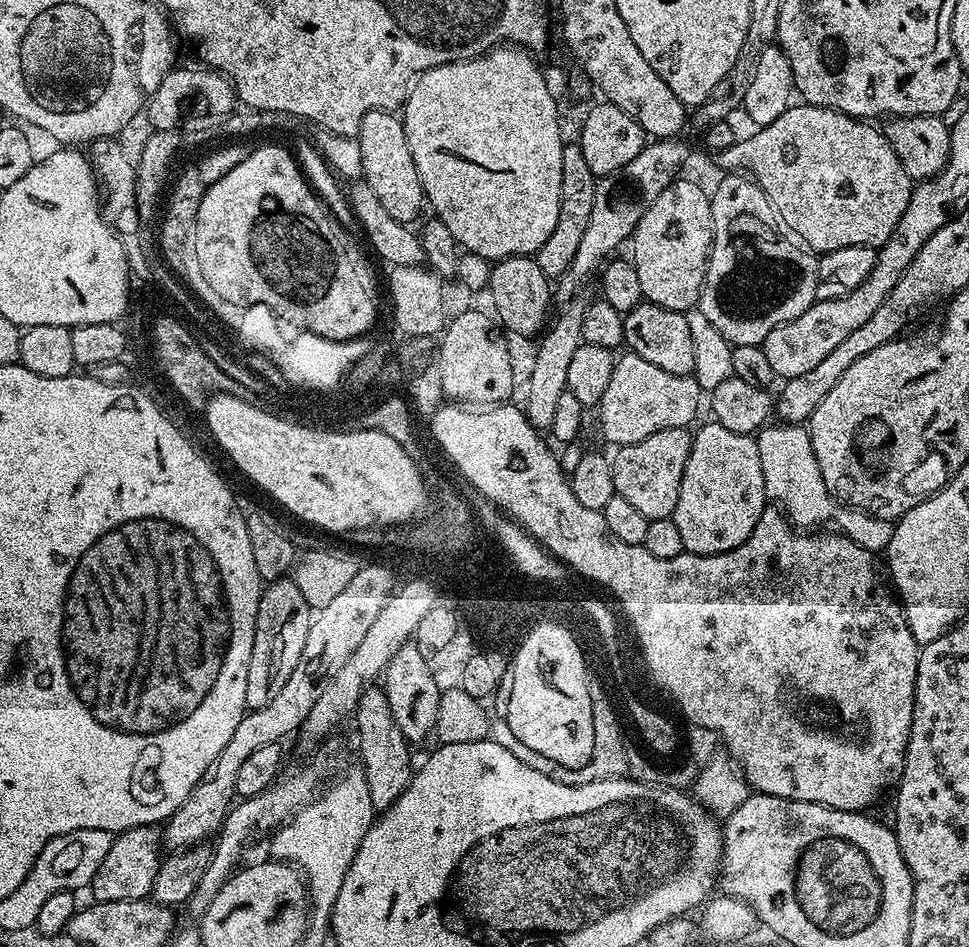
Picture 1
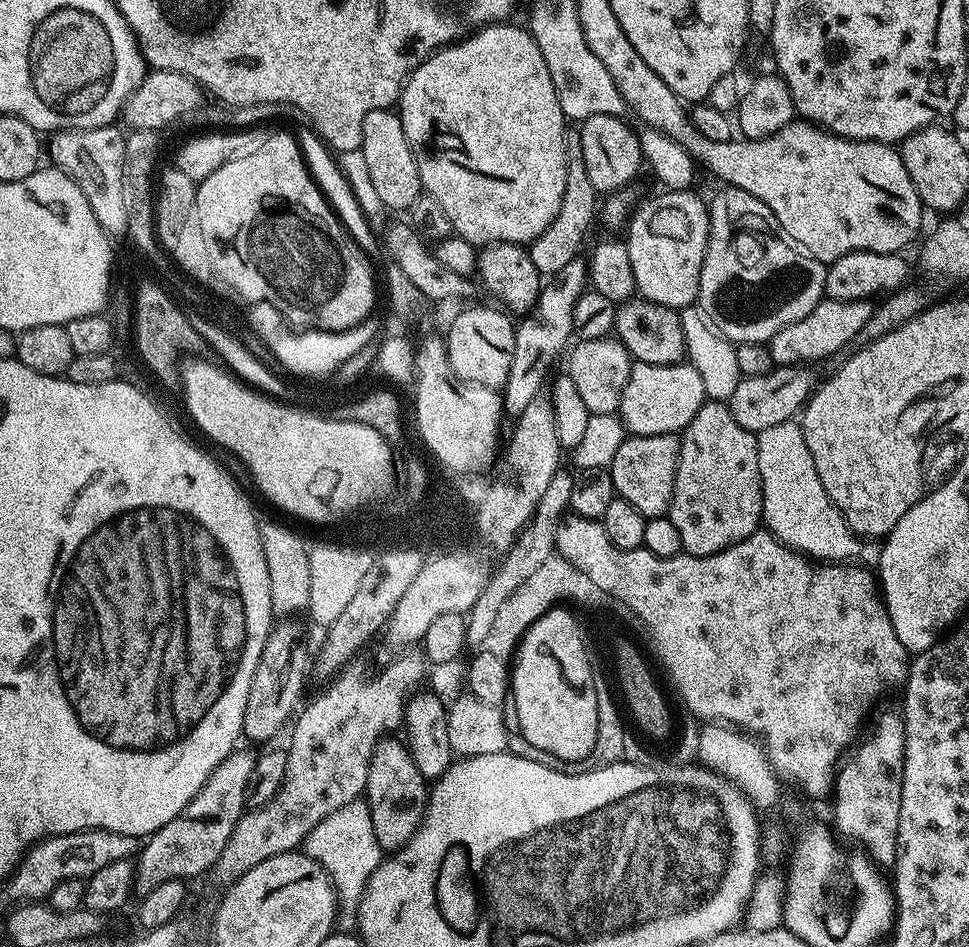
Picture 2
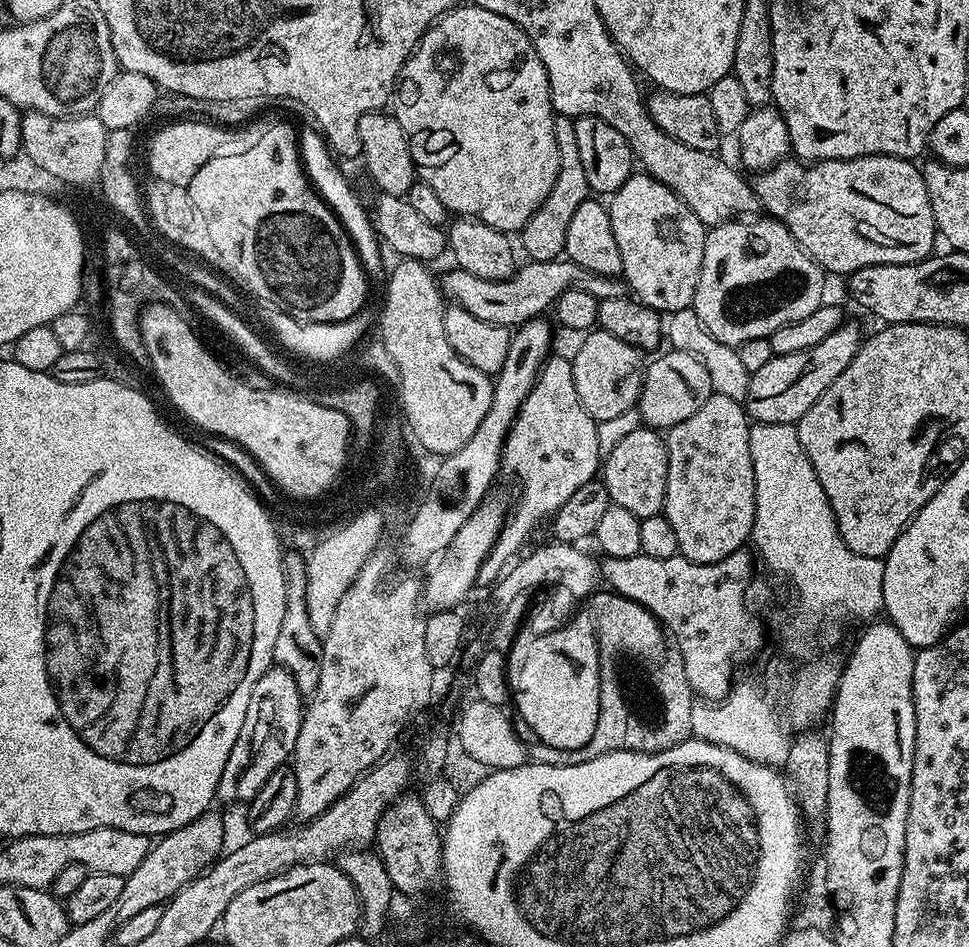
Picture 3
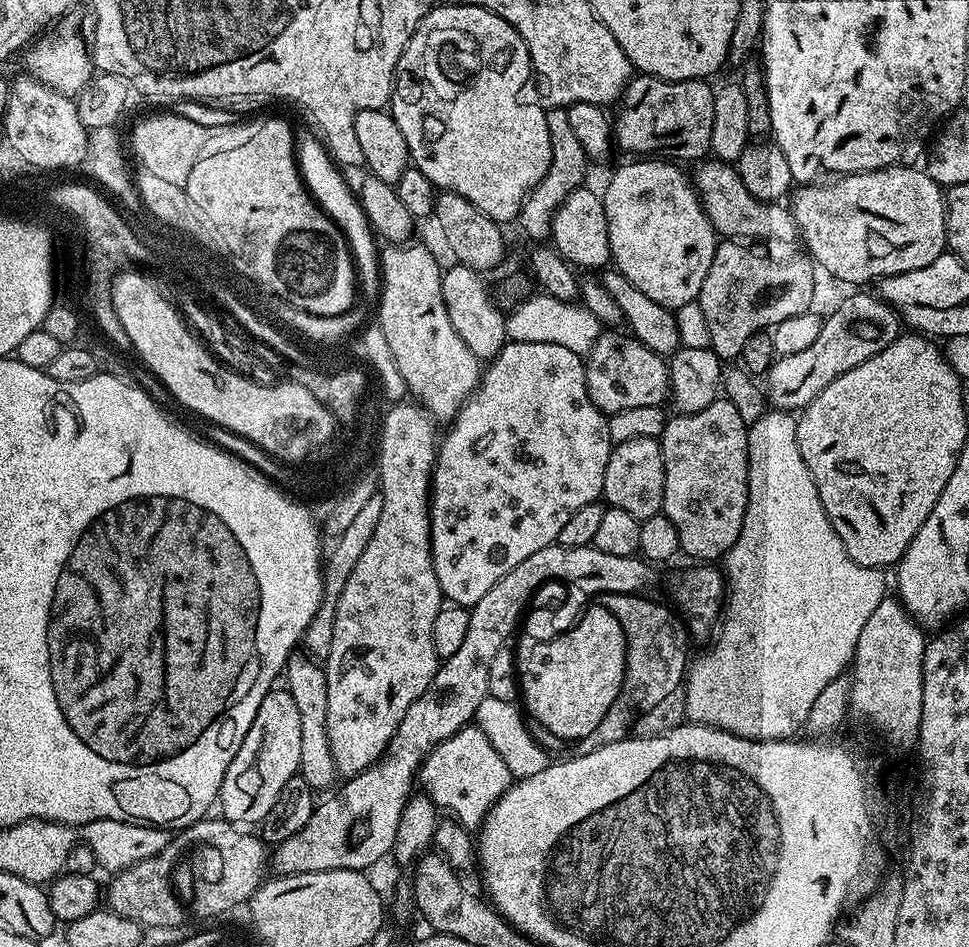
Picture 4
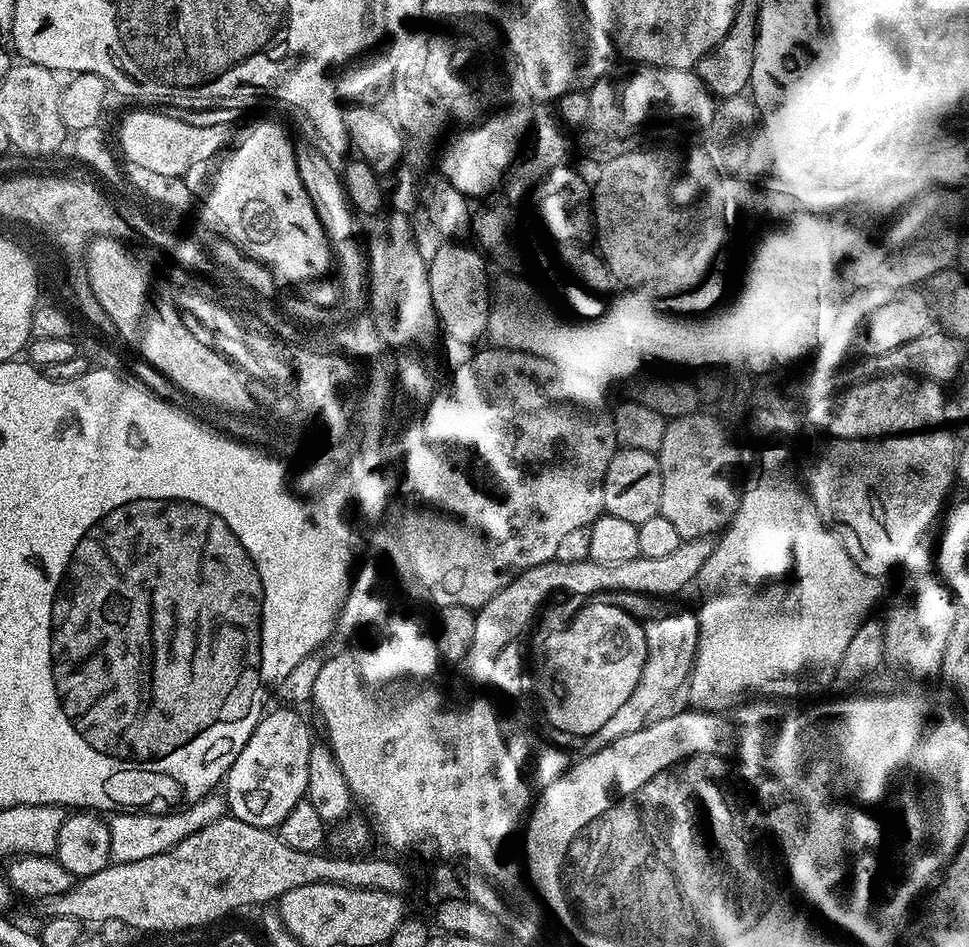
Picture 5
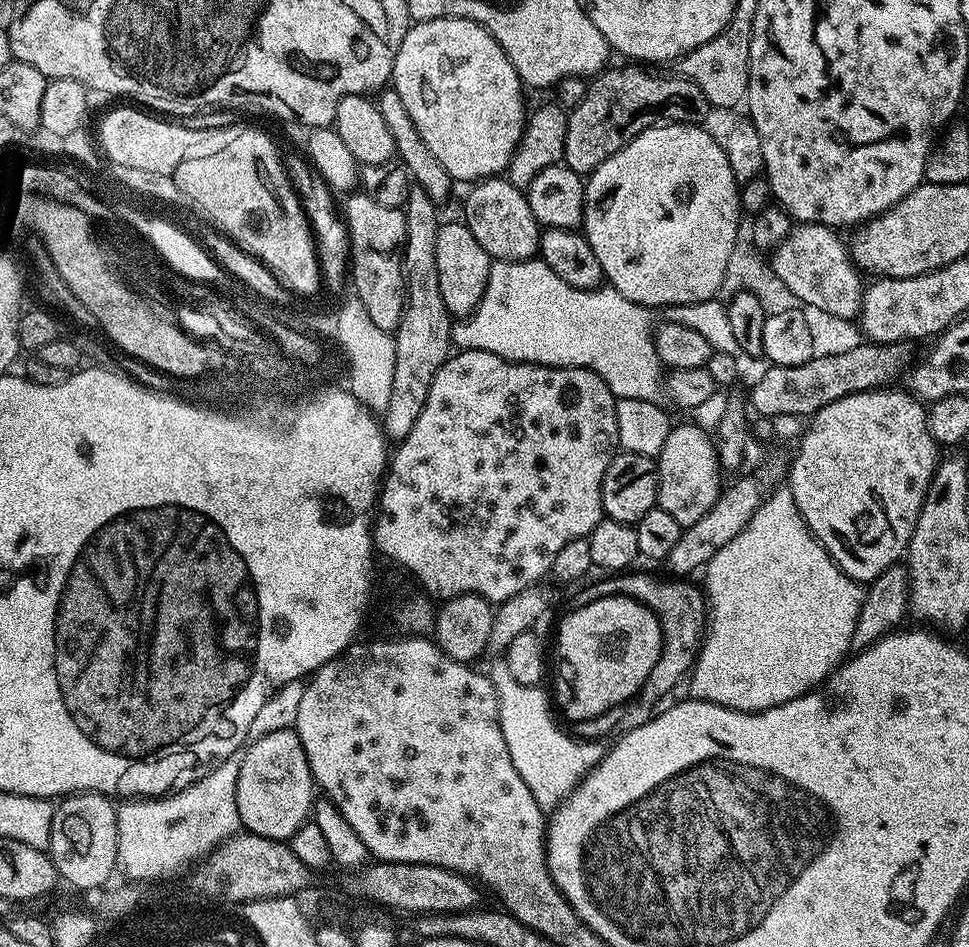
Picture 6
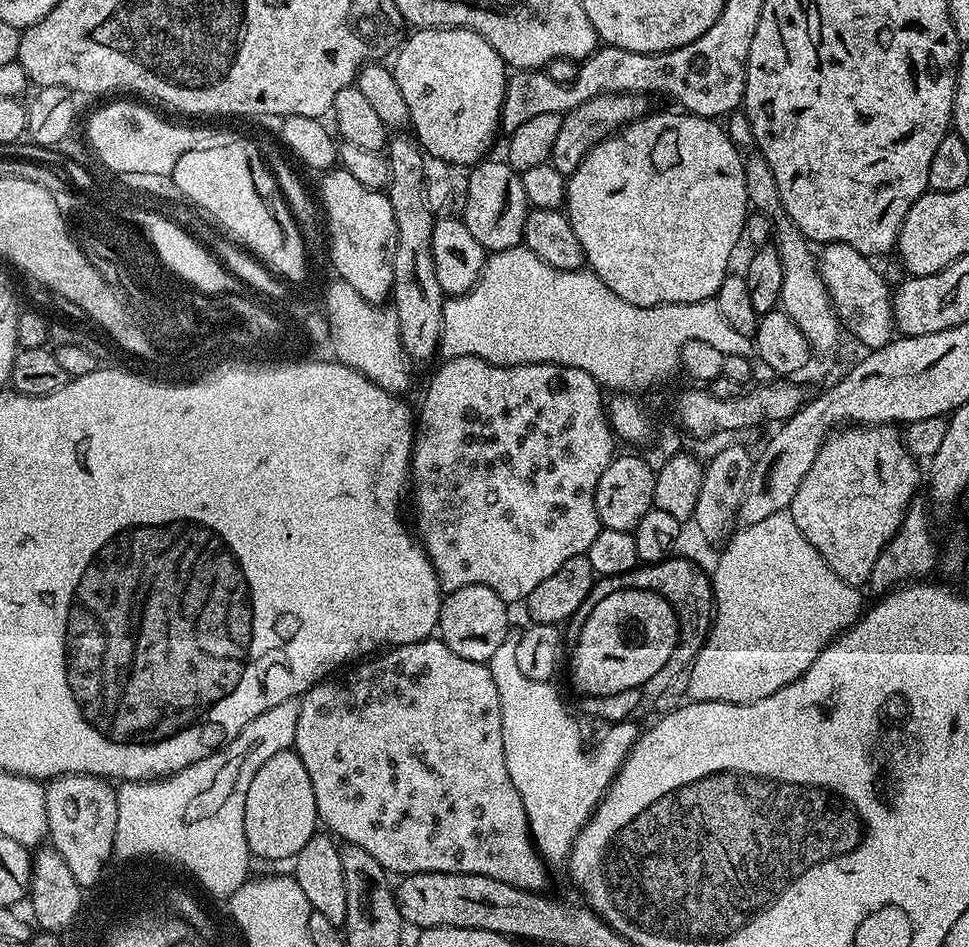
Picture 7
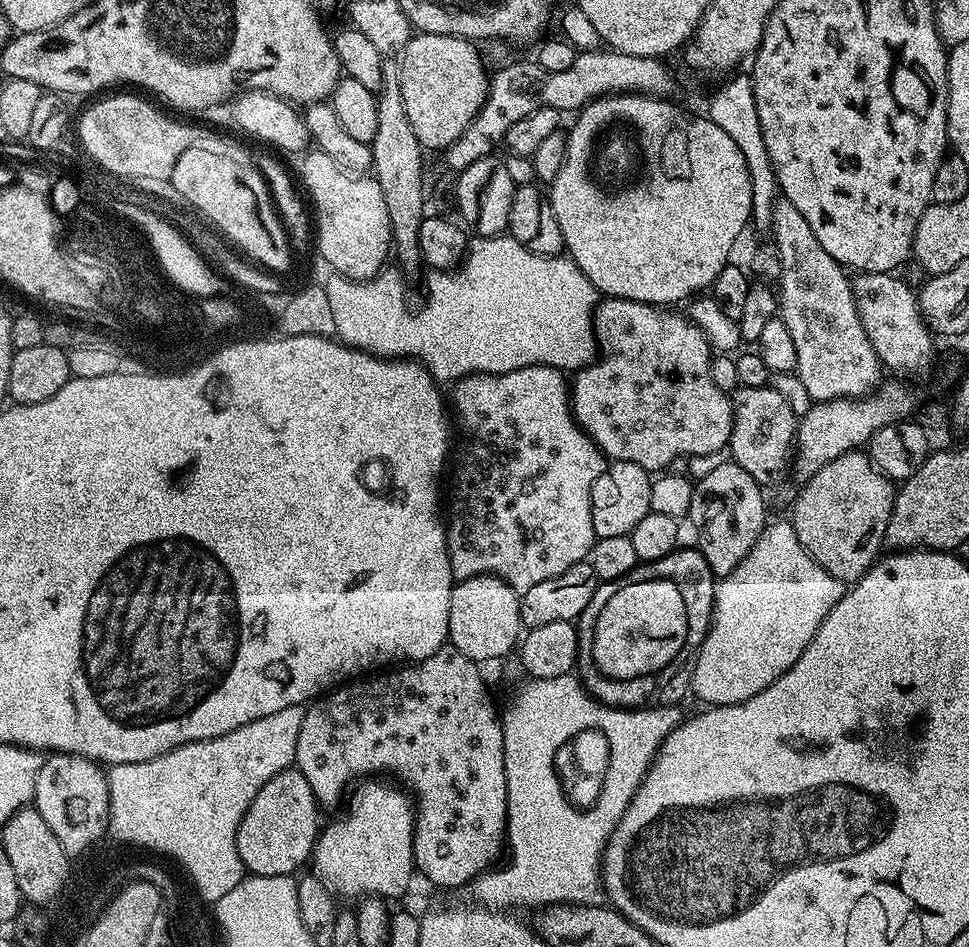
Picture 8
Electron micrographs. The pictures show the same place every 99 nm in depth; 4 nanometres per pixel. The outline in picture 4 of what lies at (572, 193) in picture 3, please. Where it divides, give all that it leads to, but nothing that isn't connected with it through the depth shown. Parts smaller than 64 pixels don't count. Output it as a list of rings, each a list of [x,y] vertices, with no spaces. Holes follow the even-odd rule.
[[[549,107],[547,109],[546,130],[550,130],[550,170],[530,190],[528,197],[524,199],[524,205],[520,207],[518,225],[529,236],[532,242],[544,242],[551,237],[554,214],[562,206],[564,199],[585,183],[584,175],[588,172],[590,161],[588,155],[582,150],[578,137],[574,135],[574,129],[570,126],[568,109]]]

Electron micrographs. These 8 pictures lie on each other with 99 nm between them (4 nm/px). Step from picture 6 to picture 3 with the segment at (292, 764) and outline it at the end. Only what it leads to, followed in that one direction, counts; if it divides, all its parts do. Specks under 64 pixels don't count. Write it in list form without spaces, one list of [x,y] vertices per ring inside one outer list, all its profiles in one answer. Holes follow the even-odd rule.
[[[273,666],[258,678],[254,694],[250,694],[250,706],[246,706],[246,722],[238,730],[238,742],[226,758],[222,778],[216,787],[217,797],[224,800],[250,802],[262,790],[266,778],[274,770],[289,763],[292,751],[298,742],[298,730],[304,717],[306,704],[300,695],[292,675],[281,666]]]

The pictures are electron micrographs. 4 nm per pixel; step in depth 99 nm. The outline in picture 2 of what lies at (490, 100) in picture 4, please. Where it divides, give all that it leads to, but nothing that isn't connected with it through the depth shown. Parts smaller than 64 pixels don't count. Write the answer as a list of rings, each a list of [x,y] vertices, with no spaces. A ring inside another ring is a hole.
[[[497,22],[487,25],[479,30],[473,31],[471,34],[463,37],[459,42],[453,42],[443,48],[437,48],[431,56],[426,57],[418,67],[408,75],[404,81],[404,86],[400,90],[400,98],[398,101],[398,115],[402,122],[402,130],[406,130],[406,138],[412,147],[412,153],[416,159],[418,166],[418,174],[420,175],[421,189],[427,195],[433,196],[442,206],[442,210],[446,210],[446,218],[450,218],[450,226],[453,233],[460,236],[466,242],[477,246],[485,244],[518,244],[521,246],[531,245],[532,241],[538,238],[538,234],[542,234],[542,230],[546,230],[546,226],[550,226],[550,222],[554,222],[554,218],[558,214],[558,206],[562,206],[562,194],[566,194],[566,142],[564,141],[564,130],[566,127],[566,117],[562,106],[558,102],[558,94],[554,90],[554,82],[550,82],[550,70],[546,70],[546,58],[542,58],[542,50],[538,50],[538,42],[534,42],[531,32],[527,27],[520,28],[513,22]]]

